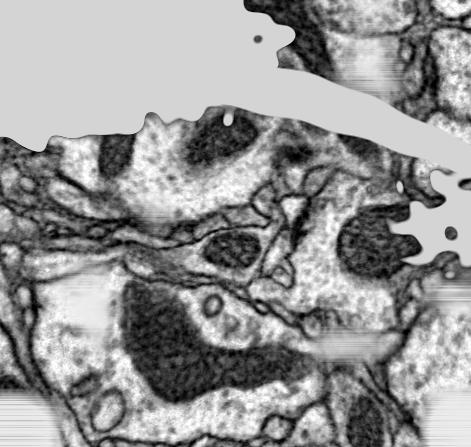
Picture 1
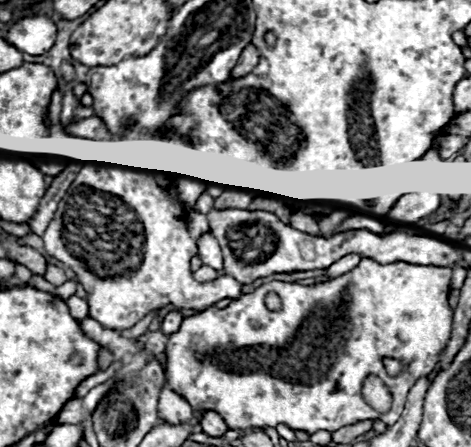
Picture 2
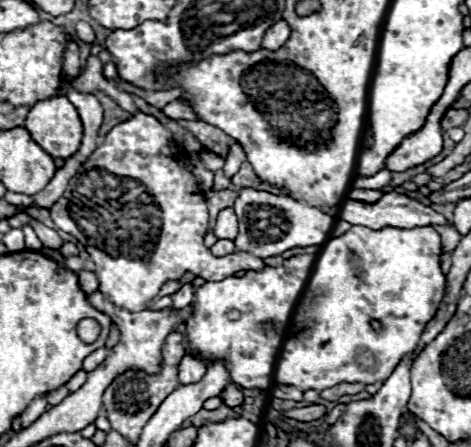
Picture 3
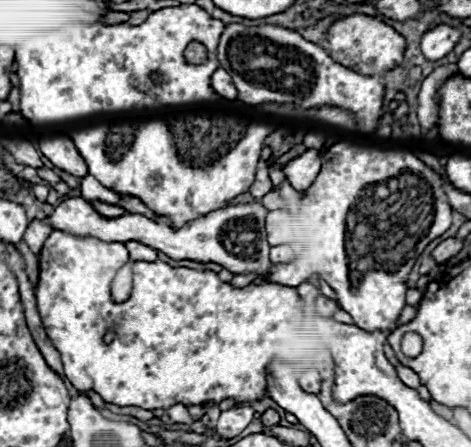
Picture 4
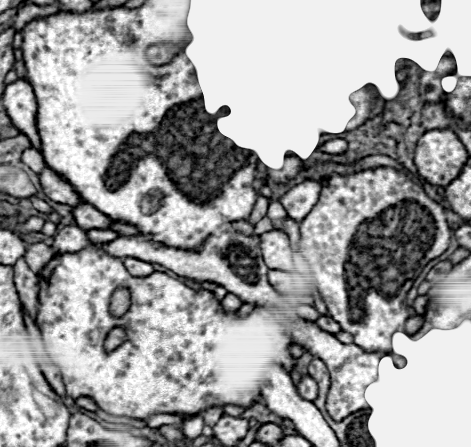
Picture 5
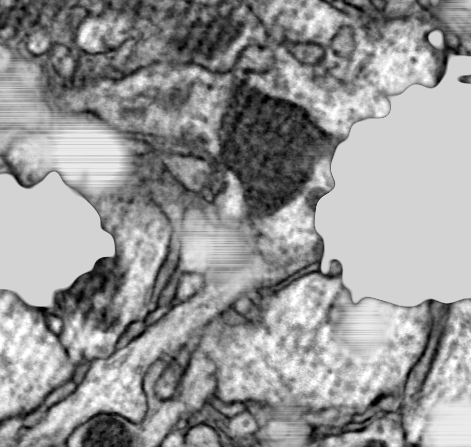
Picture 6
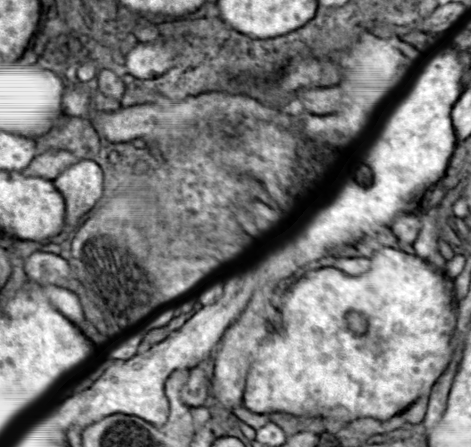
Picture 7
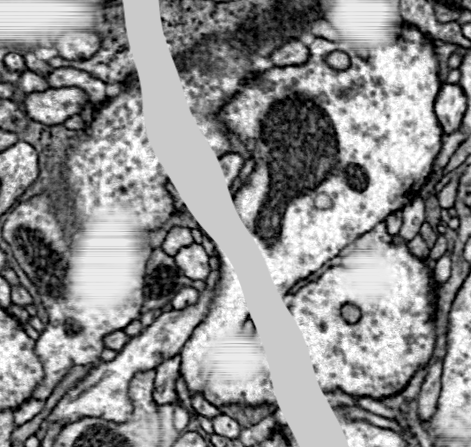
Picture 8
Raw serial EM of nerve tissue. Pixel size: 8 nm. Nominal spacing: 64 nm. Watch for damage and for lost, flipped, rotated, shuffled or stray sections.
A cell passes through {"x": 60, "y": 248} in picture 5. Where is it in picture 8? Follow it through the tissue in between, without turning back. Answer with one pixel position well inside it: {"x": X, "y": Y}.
{"x": 413, "y": 217}

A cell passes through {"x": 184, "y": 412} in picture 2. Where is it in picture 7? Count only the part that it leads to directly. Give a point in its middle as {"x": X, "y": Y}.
{"x": 198, "y": 391}

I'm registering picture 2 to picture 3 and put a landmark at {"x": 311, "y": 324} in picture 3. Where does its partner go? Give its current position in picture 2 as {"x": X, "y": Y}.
{"x": 323, "y": 362}

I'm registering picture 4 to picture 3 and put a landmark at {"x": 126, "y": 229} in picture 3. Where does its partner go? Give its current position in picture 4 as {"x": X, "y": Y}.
{"x": 376, "y": 233}

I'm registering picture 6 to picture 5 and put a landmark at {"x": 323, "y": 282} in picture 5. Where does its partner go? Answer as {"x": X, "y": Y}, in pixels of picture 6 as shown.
{"x": 147, "y": 282}

